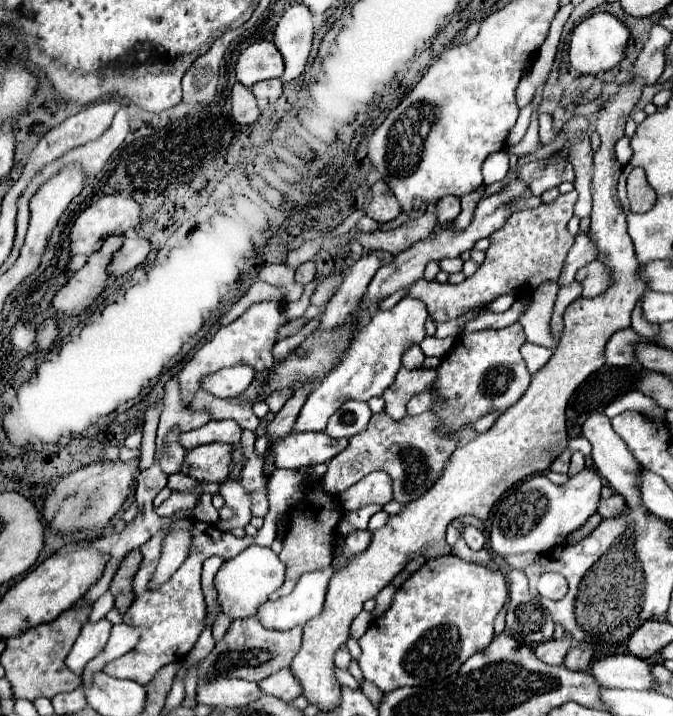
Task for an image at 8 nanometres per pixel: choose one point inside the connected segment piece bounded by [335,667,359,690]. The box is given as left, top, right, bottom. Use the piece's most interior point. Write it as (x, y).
(344, 678)

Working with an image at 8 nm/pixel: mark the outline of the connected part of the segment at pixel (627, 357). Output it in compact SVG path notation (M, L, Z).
M630 327L614 333L604 351L606 365L632 365L634 363L634 347L632 345L636 341L648 341L648 339L640 339Z

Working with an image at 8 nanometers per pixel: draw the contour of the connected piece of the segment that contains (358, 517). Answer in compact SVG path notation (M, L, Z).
M366 505L354 513L344 513L344 519L348 519L356 529L366 529L368 527L368 519L378 513L382 509L382 505Z

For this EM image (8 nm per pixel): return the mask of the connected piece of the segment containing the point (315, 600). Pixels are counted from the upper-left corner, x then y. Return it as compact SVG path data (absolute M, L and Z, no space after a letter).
M332 567L304 573L296 583L292 595L280 597L276 601L266 601L266 605L258 607L258 613L254 617L258 617L258 621L266 629L286 631L296 625L304 625L322 611L326 587L332 573Z

